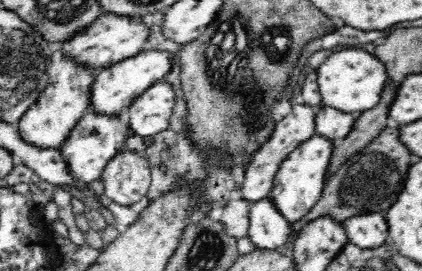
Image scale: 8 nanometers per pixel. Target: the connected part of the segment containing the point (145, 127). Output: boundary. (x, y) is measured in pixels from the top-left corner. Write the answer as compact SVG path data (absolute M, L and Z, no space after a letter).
M165 80L138 95L129 104L126 113L136 138L149 140L155 134L166 130L175 100L175 88Z

